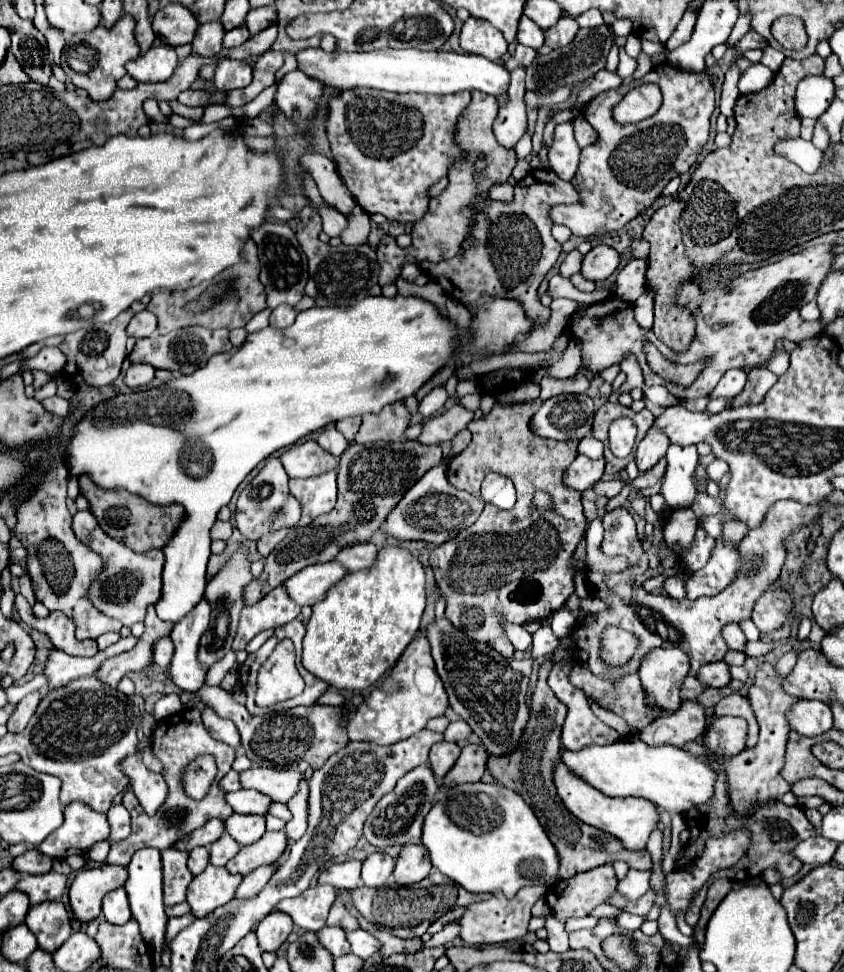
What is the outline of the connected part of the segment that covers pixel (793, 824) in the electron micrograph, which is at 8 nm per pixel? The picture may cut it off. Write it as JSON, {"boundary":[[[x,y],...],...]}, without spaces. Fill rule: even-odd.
{"boundary":[[[775,801],[775,809],[755,809],[751,813],[749,819],[745,819],[745,827],[751,831],[751,847],[747,851],[747,855],[731,869],[723,869],[719,873],[715,873],[707,883],[713,883],[715,879],[727,877],[727,879],[735,879],[735,881],[743,881],[743,879],[751,879],[761,875],[765,869],[777,869],[781,873],[781,879],[791,879],[793,875],[797,875],[801,871],[801,863],[791,857],[791,849],[807,839],[815,835],[815,827],[807,821],[805,813],[799,807],[787,807],[779,801]],[[781,839],[781,841],[779,841]]]}

